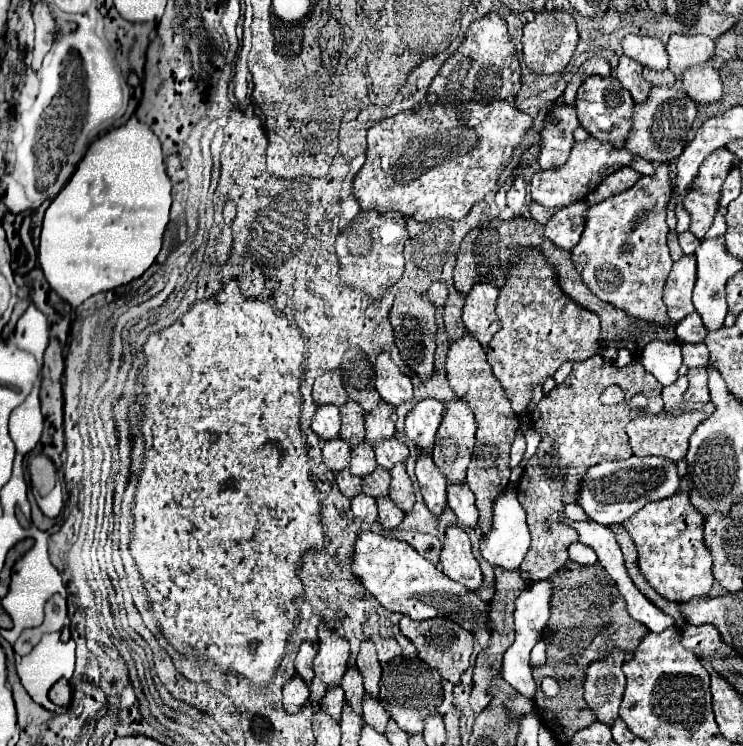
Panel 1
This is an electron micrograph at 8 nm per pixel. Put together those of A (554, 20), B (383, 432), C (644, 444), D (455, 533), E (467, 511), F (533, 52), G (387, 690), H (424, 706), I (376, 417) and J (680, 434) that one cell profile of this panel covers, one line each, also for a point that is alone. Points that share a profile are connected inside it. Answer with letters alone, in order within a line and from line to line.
A F
B I
C J
D
E
G H

